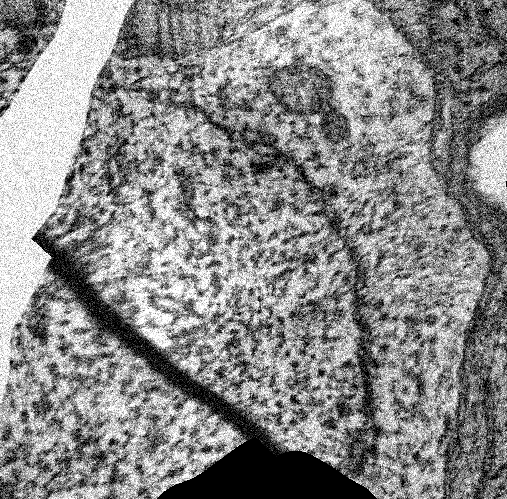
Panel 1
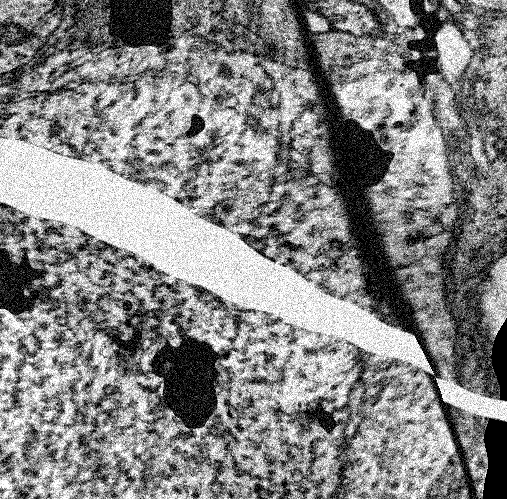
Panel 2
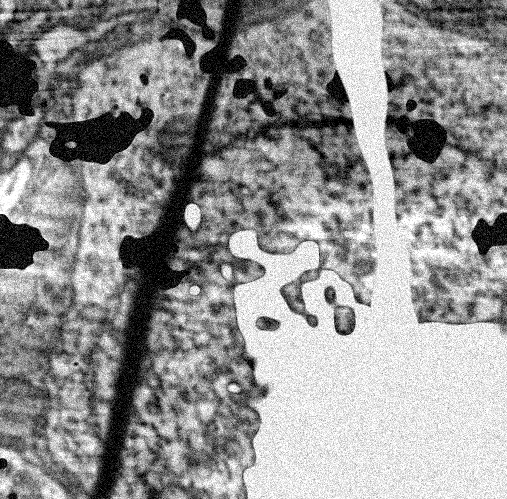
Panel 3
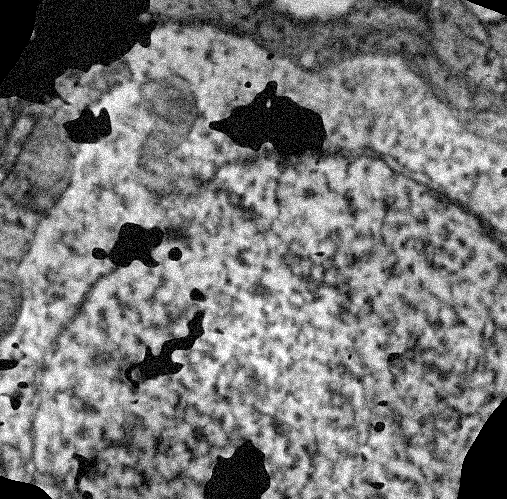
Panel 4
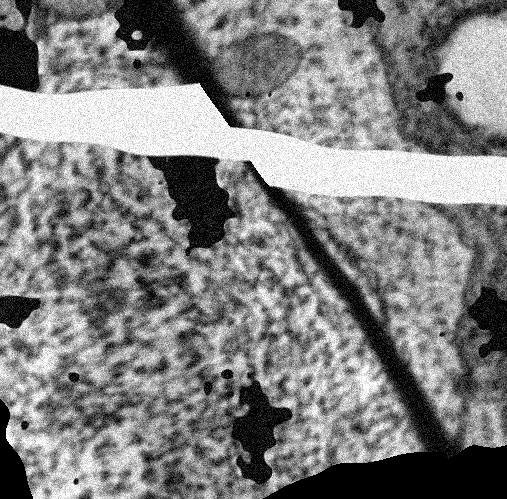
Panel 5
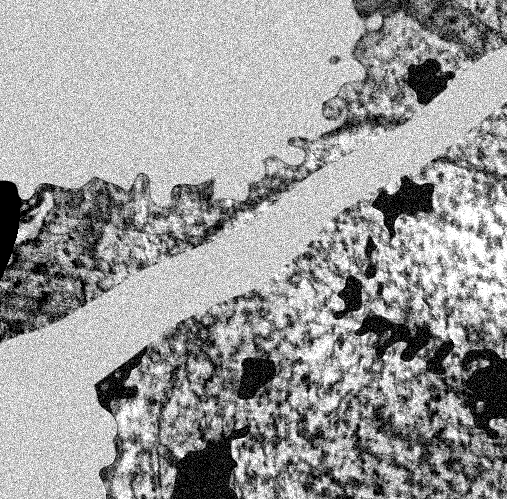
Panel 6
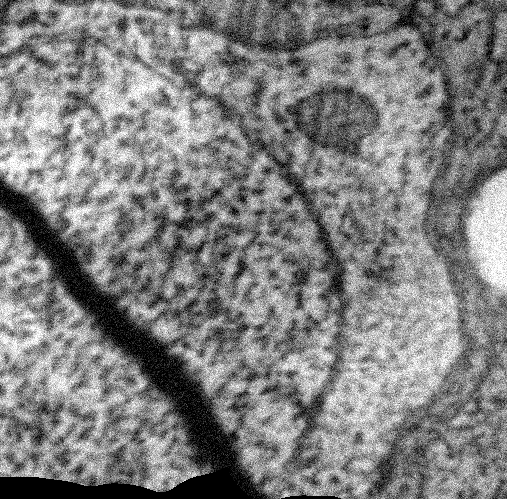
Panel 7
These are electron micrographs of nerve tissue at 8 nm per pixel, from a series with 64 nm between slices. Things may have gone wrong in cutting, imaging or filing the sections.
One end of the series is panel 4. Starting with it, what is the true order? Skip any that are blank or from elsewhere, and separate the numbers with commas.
4, 5, 6, 7, 1, 2, 3

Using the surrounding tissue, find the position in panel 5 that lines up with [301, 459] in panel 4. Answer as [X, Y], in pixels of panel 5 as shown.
[175, 366]

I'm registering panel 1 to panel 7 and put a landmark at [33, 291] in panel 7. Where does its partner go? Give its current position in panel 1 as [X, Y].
[30, 314]

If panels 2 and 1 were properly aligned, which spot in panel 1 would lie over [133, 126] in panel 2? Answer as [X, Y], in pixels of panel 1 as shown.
[97, 127]

